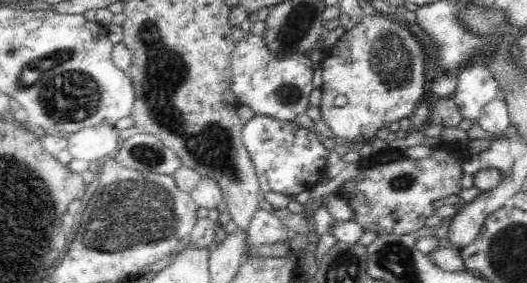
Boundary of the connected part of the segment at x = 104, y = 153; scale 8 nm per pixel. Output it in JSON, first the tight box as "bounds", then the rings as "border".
{"bounds":[70,123,122,159],"border":[[[108,123],[84,127],[70,137],[70,155],[72,159],[114,158],[122,147],[118,129]]]}

